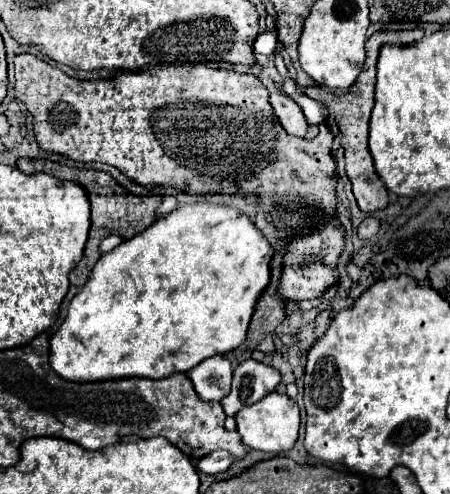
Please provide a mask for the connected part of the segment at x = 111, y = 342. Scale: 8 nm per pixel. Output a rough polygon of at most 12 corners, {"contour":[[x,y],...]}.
{"contour":[[182,205],[98,259],[50,339],[78,383],[246,341],[274,247]]}

